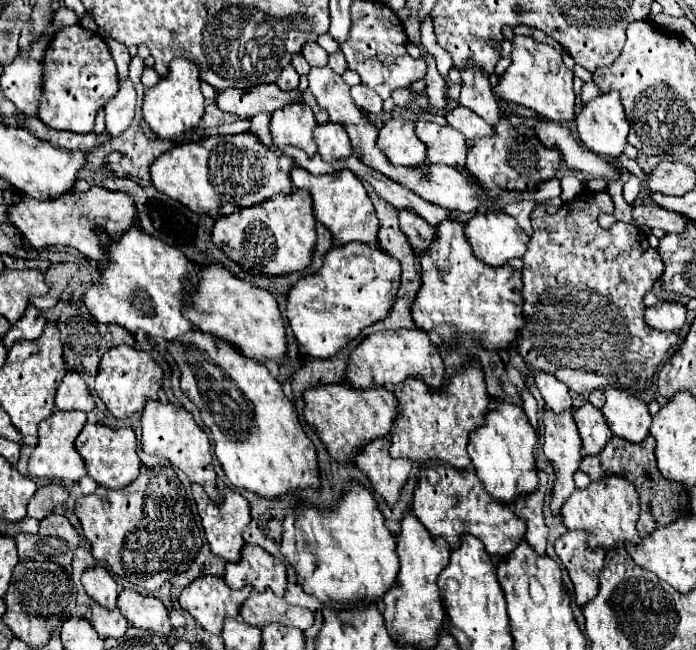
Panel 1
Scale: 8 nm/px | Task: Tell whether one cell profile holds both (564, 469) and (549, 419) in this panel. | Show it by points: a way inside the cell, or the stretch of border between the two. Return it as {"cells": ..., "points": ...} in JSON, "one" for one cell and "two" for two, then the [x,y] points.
{"cells":"one","points":[[569,459],[562,445]]}

